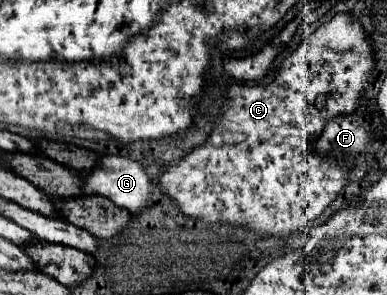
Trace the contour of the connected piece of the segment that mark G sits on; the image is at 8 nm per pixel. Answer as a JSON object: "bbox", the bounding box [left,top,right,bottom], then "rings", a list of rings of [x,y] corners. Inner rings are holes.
{"bbox":[83,155,153,213],"rings":[[[107,155],[107,157],[101,157],[99,167],[95,167],[85,177],[85,189],[83,191],[87,195],[91,195],[91,193],[103,195],[103,197],[111,199],[115,205],[119,205],[131,213],[139,213],[139,211],[151,207],[151,187],[153,187],[153,183],[151,183],[151,179],[149,179],[149,175],[141,163],[125,159],[125,157]]]}

